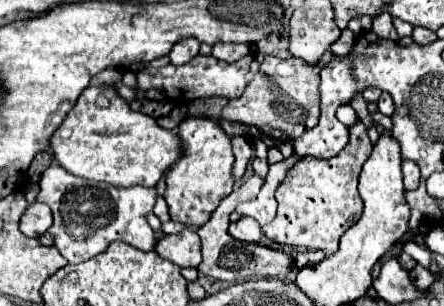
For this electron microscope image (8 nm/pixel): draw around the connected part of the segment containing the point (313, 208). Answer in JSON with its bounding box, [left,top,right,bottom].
[262,121,372,255]

